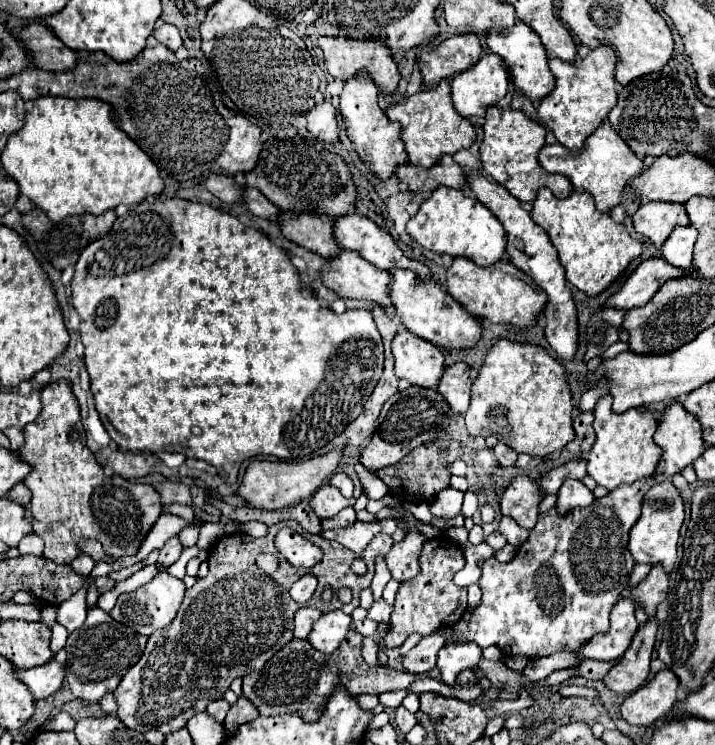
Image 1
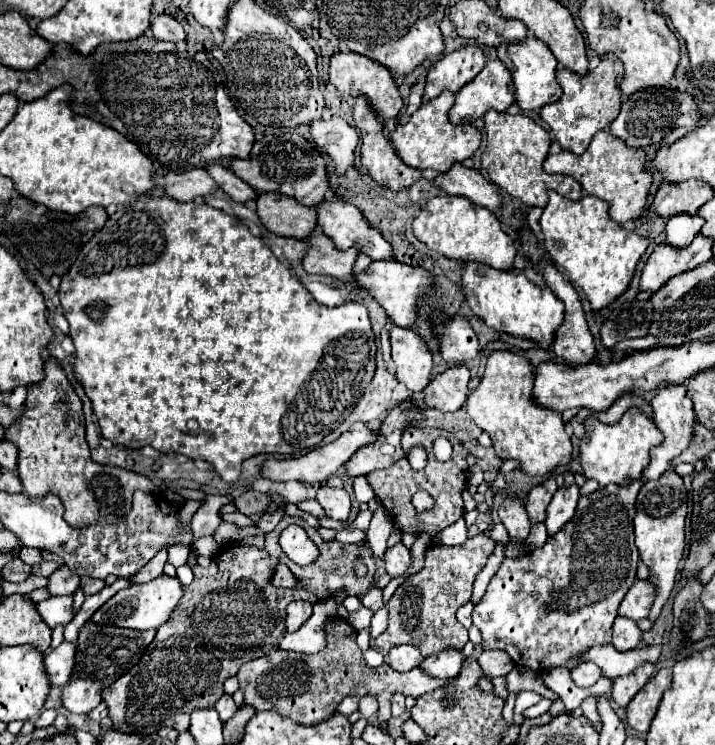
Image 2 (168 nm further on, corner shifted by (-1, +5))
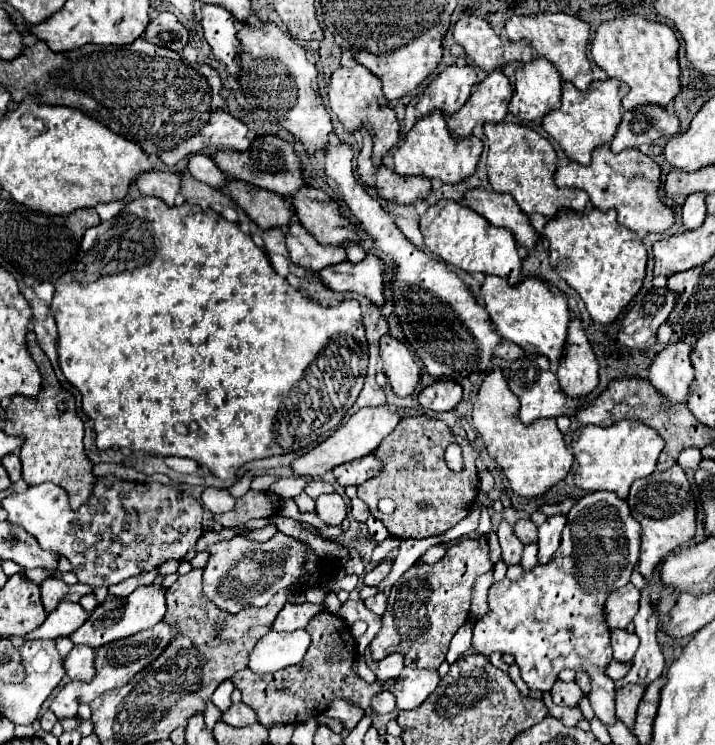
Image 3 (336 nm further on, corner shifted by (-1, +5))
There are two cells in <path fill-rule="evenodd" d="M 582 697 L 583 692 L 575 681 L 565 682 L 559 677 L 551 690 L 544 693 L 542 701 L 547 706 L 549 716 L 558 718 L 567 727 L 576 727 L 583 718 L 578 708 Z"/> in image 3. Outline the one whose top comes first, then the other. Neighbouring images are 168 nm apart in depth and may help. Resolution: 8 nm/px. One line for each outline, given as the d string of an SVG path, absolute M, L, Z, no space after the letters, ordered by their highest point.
M560 677L555 680L549 693L554 704L567 708L578 707L583 697L583 692L575 681L565 682Z
M549 691L544 693L542 701L544 701L544 705L547 706L549 716L558 718L558 720L562 721L567 727L576 727L578 721L583 718L582 712L578 707L567 708L554 704Z

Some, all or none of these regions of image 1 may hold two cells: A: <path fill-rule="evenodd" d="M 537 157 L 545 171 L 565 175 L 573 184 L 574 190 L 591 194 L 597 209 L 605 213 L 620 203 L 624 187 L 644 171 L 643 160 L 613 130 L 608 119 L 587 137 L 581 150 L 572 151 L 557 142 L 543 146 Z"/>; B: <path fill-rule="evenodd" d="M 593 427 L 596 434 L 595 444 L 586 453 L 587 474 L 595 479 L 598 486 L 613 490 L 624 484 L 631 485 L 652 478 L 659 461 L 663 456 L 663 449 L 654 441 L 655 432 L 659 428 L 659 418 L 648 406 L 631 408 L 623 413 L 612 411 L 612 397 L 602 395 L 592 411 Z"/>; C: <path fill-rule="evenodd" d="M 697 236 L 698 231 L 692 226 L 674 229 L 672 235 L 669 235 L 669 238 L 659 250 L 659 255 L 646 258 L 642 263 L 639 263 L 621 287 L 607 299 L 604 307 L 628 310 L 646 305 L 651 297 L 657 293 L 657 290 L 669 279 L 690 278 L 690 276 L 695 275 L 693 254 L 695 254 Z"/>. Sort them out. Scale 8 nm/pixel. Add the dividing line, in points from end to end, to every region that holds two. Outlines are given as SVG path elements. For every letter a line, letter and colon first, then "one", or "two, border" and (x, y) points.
A: one
B: one
C: two, border (659, 255), (677, 268), (681, 273), (680, 277)

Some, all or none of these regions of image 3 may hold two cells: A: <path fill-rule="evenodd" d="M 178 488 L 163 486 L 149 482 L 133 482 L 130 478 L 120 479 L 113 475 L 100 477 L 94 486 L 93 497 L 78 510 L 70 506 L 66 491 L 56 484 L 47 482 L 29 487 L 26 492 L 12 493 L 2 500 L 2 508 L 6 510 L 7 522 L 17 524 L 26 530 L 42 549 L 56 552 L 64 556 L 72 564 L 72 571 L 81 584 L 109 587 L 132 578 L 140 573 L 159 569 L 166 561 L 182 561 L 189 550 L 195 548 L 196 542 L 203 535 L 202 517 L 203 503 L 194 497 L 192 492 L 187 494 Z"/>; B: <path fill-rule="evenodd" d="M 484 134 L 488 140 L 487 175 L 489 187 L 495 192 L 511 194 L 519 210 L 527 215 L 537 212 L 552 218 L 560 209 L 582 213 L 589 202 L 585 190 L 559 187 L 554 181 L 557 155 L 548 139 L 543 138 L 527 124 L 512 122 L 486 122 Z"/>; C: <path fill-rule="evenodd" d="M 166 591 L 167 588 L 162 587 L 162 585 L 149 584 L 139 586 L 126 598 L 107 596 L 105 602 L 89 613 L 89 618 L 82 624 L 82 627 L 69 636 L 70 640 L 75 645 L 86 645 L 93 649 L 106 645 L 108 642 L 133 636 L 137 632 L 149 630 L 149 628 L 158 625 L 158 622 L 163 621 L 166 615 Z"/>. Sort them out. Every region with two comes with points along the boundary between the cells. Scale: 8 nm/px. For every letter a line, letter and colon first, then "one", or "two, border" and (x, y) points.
A: one
B: one
C: one

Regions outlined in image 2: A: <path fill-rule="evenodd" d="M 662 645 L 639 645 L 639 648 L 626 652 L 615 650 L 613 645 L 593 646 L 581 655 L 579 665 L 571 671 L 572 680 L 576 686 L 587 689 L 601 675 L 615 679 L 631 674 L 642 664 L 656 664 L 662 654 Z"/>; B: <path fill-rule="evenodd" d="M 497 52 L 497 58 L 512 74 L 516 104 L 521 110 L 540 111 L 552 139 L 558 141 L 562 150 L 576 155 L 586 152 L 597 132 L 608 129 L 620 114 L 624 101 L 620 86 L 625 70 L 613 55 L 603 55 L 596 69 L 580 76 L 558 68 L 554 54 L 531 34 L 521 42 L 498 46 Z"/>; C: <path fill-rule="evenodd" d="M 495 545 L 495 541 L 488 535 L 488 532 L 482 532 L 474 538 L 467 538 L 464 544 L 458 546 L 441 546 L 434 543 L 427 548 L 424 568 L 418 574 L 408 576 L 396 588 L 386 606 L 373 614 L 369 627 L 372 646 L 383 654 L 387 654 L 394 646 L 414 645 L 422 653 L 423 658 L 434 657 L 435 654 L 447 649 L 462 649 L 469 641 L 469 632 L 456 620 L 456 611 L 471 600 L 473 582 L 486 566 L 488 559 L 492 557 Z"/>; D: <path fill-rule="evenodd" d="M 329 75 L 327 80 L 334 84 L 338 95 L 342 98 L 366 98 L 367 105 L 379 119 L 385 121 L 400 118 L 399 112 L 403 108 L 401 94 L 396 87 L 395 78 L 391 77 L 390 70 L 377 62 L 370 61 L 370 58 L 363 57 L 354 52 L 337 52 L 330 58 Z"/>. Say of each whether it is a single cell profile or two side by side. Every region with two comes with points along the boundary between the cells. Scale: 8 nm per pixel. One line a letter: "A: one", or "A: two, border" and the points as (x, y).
A: two, border (580, 660), (592, 661), (599, 668), (601, 674)
B: two, border (558, 68), (555, 71), (555, 79), (562, 91), (561, 95), (540, 111)
C: two, border (386, 605), (387, 626), (372, 640)
D: one

